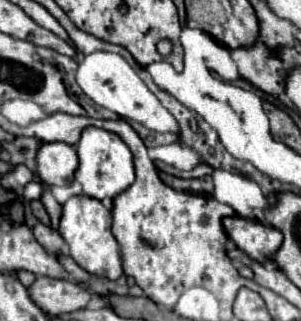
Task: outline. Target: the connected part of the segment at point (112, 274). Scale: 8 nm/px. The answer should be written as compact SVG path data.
M72 196L64 204L62 220L58 232L62 234L64 242L68 244L70 256L90 274L118 280L122 276L122 260L120 260L120 246L112 236L112 214L100 200L86 198L86 196Z

